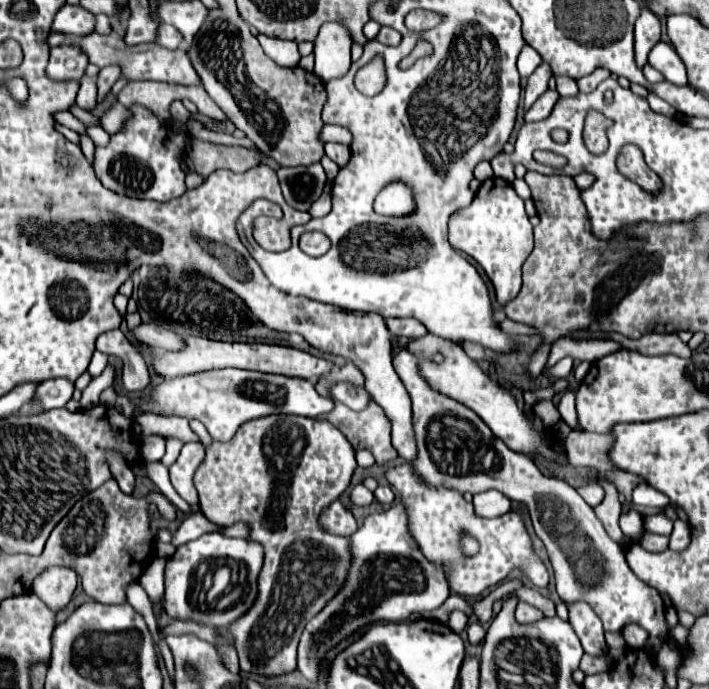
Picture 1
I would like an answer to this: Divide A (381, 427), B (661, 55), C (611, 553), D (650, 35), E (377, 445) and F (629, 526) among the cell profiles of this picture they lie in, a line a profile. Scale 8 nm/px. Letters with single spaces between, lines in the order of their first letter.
A E
B
C
D
F

